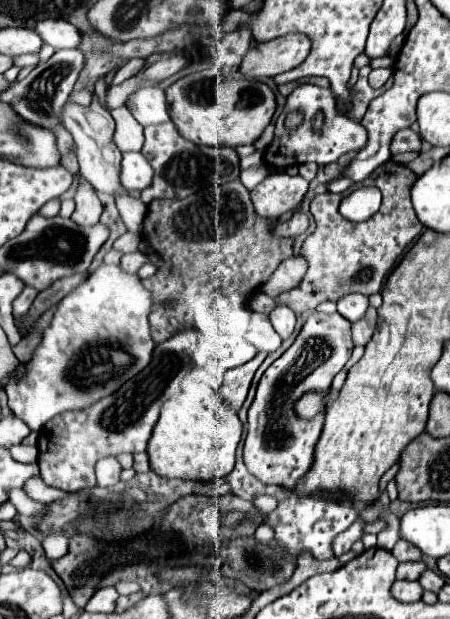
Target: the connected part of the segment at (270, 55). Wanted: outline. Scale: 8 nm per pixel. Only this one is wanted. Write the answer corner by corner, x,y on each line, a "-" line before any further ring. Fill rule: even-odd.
285,34
261,42
245,54
239,72
245,78
277,76
299,66
299,62
303,62
303,58
309,54
309,48
311,42
305,34

